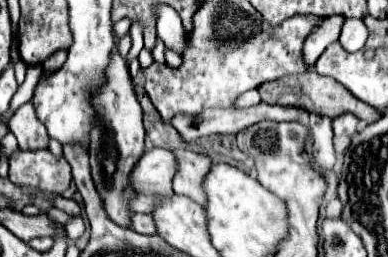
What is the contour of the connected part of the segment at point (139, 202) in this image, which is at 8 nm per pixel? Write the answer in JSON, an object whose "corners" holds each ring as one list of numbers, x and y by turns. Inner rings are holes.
{"corners":[[150,149,134,165,130,173,130,189,136,197,130,201,132,213,150,213,154,209,154,195,172,195,174,153,168,149]]}

